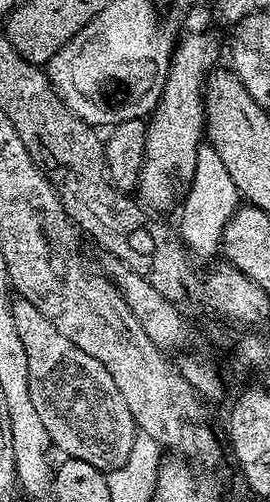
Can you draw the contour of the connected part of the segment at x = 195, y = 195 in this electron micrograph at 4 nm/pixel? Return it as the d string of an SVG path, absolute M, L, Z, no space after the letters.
M204 144L196 152L196 172L188 183L187 192L181 199L182 215L176 221L178 237L183 246L195 259L213 259L219 253L222 244L222 233L228 224L228 220L234 216L240 205L240 195L236 184L232 184L232 176L220 160L216 148Z

